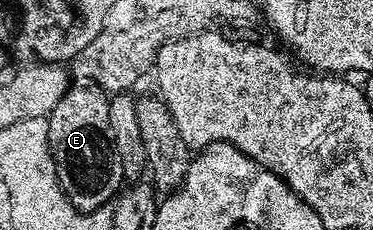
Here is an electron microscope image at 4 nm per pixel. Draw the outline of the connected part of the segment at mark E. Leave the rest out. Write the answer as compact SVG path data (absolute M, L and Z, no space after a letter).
M75 78L64 97L60 97L53 116L48 118L48 145L54 168L62 192L78 211L95 211L107 206L124 183L120 157L116 157L110 136L109 104L107 92L96 81Z

